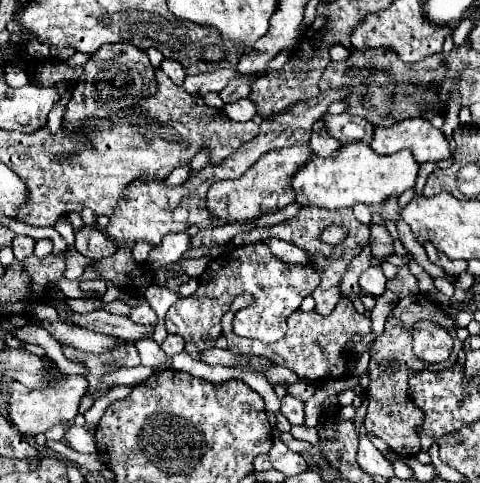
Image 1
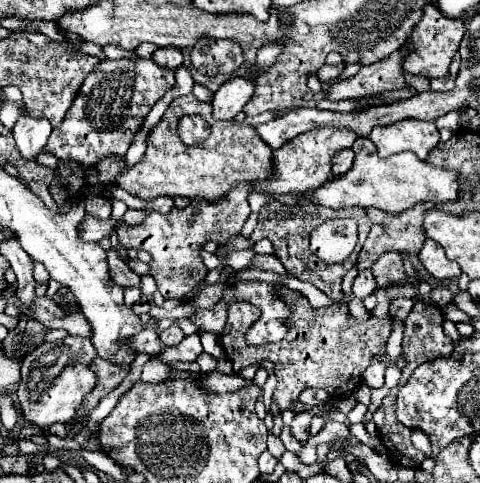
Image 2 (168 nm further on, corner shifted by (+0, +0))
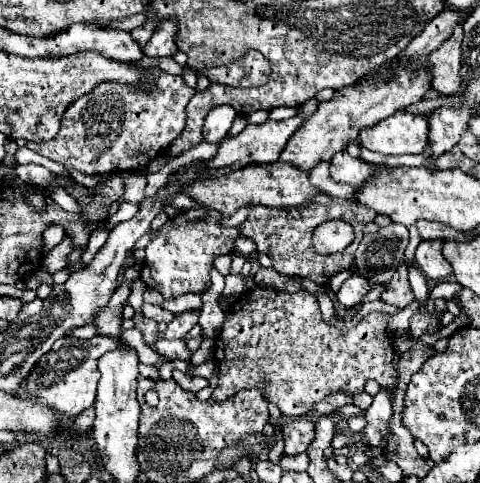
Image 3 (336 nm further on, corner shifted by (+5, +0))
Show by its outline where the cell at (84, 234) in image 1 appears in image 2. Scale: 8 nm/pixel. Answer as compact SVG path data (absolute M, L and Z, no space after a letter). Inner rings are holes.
M107 250L107 258L109 258L109 272L111 272L113 280L115 280L121 288L129 288L129 286L139 288L141 278L129 270L127 262L121 260L121 256L119 256L117 250Z

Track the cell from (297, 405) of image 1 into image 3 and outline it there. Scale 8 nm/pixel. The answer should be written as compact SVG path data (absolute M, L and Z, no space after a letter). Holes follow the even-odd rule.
M294 418L284 424L284 440L286 440L286 454L306 452L308 444L314 438L314 422L306 418Z

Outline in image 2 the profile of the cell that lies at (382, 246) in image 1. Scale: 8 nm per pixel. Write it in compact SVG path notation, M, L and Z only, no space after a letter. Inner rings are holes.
M397 254L397 256L381 256L373 264L371 272L373 272L375 280L377 280L377 288L387 288L387 286L399 284L405 278L401 254Z

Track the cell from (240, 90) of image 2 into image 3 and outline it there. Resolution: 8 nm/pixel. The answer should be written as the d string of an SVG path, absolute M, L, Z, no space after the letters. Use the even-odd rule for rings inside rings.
M216 106L206 116L204 138L208 142L220 142L228 134L234 118L236 118L236 110L232 106Z

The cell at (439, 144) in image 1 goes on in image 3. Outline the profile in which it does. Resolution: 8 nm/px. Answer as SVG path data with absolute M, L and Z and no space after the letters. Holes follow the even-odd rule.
M398 112L390 118L378 122L374 128L366 128L360 132L360 142L370 152L380 154L420 154L428 144L428 120L424 116L416 116L410 112Z

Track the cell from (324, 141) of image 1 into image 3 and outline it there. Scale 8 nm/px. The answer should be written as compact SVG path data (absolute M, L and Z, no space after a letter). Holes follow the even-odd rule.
M346 150L336 154L330 162L330 174L336 182L342 182L342 184L350 184L354 188L360 188L368 174L370 174L370 168L366 162L362 162L360 158L352 158Z

